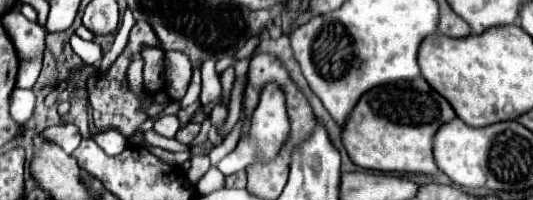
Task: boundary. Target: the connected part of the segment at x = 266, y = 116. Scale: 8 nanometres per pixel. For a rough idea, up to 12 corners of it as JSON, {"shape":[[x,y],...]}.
{"shape":[[270,83],[250,131],[216,165],[226,177],[270,161],[290,127],[284,95]]}

